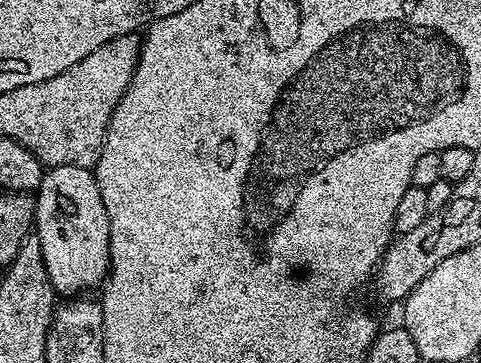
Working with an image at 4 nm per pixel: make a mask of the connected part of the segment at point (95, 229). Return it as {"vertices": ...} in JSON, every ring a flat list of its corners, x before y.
{"vertices":[[54,165,41,178,41,186,35,190,35,200,37,202,37,220,35,222,35,237,41,242,42,261,46,265,47,275,50,276,50,283,57,295,69,299,74,295,85,295,102,284,109,276,111,268,111,258,109,255,109,212,103,203,101,188,97,186,97,179,93,169,84,169,83,167,71,167,70,165]]}

